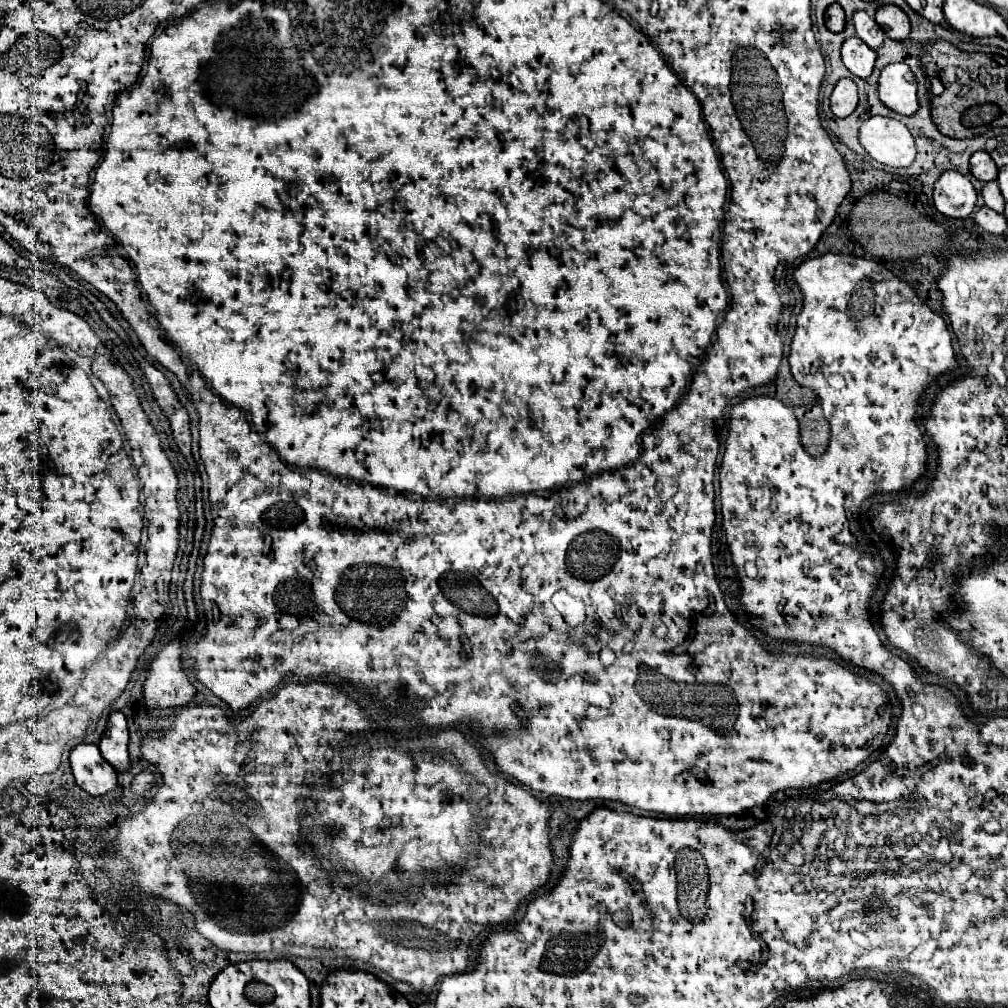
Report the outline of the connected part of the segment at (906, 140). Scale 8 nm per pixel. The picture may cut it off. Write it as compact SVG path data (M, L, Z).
M890 117L866 119L858 139L874 161L888 167L908 167L916 157L912 133L900 121Z

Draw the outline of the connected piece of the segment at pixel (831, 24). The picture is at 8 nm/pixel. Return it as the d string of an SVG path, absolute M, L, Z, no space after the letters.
M832 3L826 13L824 13L824 21L826 21L826 27L832 31L832 33L840 33L844 29L844 23L846 23L846 17L844 17L844 11L838 3Z

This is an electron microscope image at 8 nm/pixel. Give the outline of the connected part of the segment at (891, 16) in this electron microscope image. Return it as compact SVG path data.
M896 5L878 7L874 19L880 25L880 29L896 41L902 41L902 37L908 37L908 33L910 33L910 23L908 23L906 13Z

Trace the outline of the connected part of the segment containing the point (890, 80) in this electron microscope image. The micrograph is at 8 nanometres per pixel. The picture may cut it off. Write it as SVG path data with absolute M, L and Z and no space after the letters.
M904 63L886 65L878 77L878 97L888 109L900 115L914 115L918 109L918 97L910 67Z

